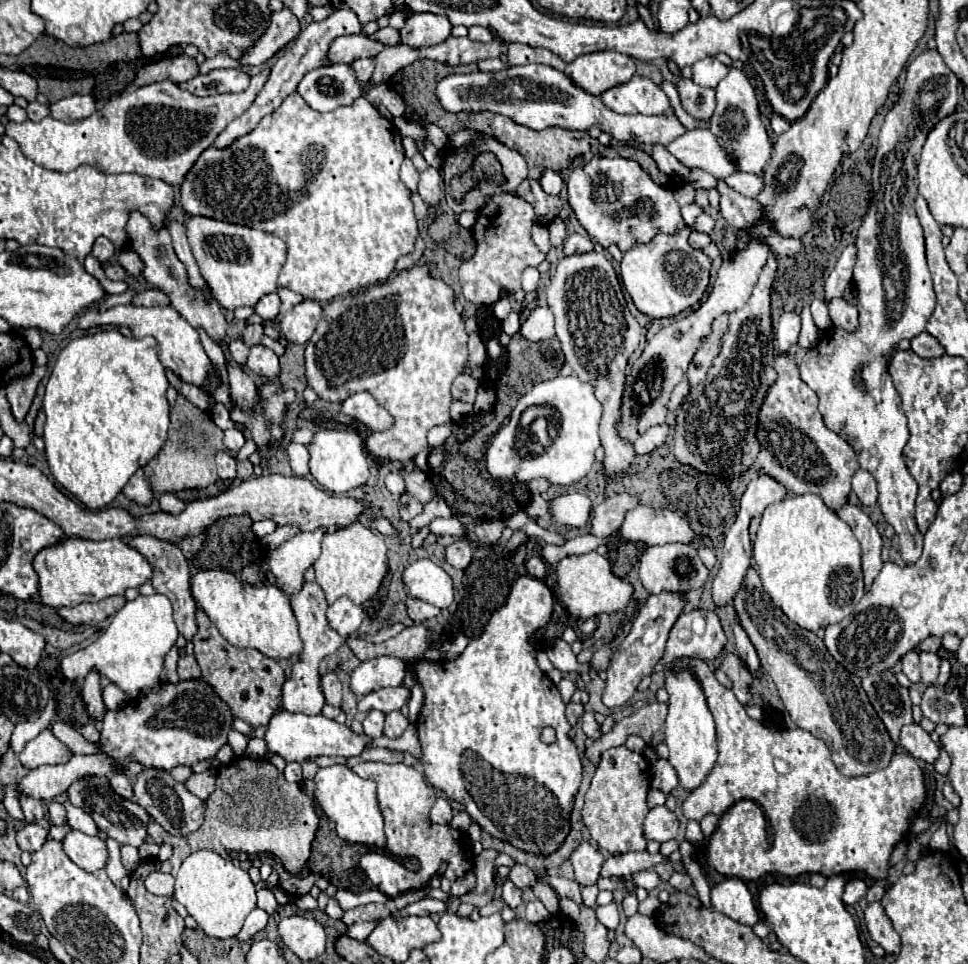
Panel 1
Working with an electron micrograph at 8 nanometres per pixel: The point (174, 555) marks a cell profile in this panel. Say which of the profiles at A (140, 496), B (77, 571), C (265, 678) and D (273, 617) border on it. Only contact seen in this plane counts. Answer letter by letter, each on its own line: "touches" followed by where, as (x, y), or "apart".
A: apart
B: touches (145, 559)
C: touches (196, 623)
D: touches (191, 593)

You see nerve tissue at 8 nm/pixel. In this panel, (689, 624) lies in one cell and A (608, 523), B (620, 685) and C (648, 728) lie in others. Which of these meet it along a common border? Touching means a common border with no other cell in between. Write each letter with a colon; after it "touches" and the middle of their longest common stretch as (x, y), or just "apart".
A: apart
B: touches (666, 641)
C: apart

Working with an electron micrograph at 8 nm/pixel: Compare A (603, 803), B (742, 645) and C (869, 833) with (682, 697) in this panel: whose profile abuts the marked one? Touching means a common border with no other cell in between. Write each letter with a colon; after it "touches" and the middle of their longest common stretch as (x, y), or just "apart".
A: apart
B: apart
C: touches (711, 714)

